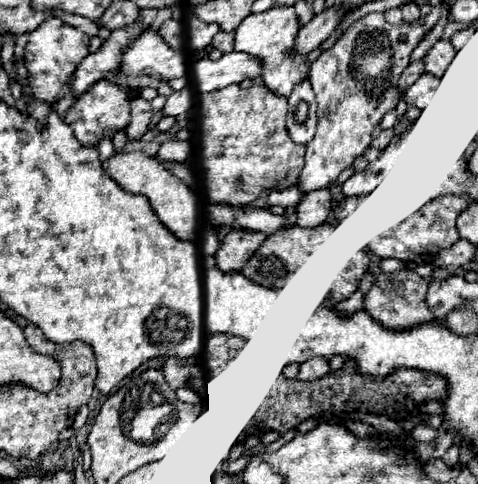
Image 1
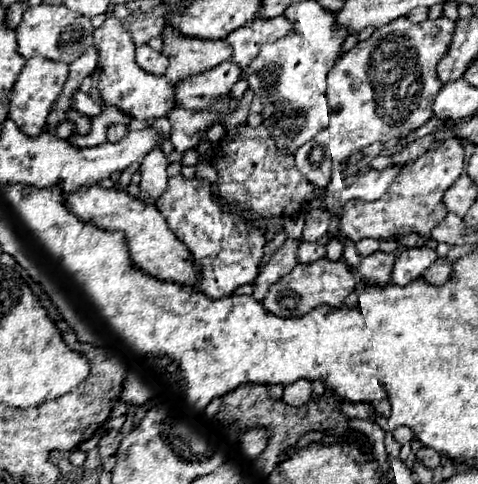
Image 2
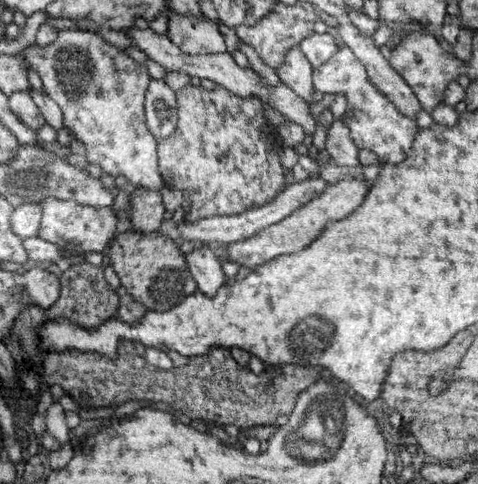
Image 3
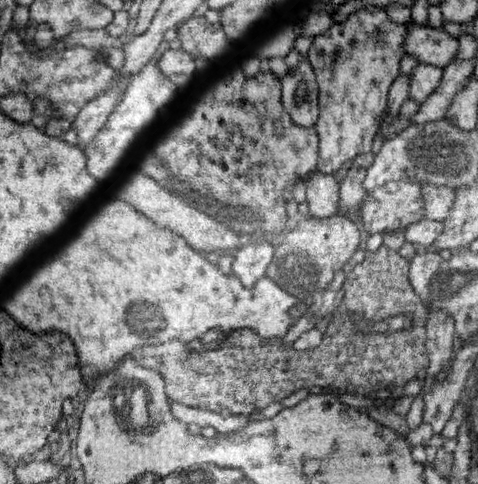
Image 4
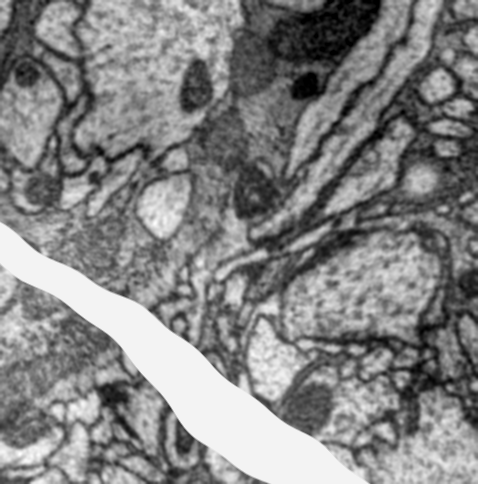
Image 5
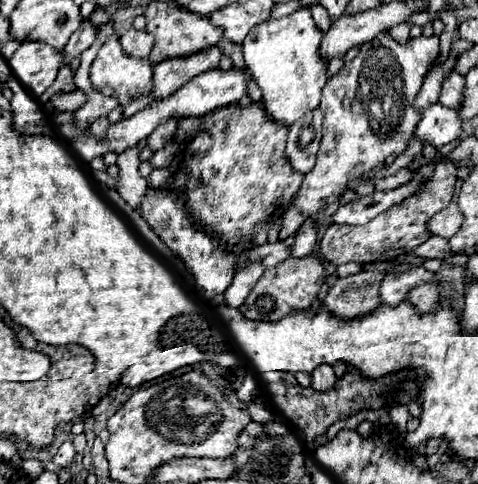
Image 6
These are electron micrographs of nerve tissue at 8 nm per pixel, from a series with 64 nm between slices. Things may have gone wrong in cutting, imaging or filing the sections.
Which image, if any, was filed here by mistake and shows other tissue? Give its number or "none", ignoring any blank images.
5

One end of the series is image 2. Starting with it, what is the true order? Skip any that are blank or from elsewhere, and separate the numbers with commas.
2, 6, 1, 3, 4

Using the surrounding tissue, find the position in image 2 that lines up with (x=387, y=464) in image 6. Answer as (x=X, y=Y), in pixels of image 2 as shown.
(x=360, y=480)

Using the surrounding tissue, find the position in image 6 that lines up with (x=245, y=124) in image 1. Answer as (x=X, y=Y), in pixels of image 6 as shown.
(x=247, y=152)

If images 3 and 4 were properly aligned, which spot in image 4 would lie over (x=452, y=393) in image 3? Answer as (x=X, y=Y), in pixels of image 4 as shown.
(x=16, y=388)

